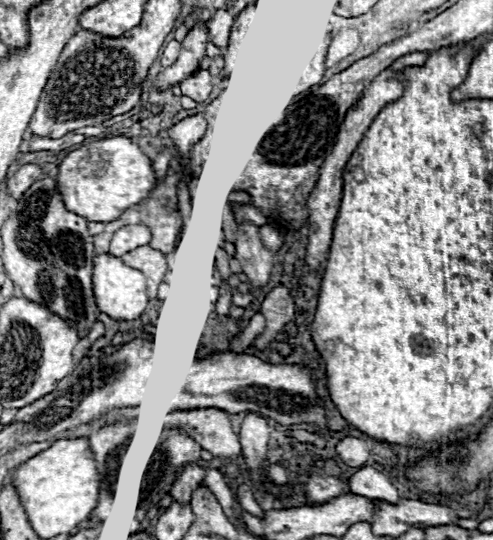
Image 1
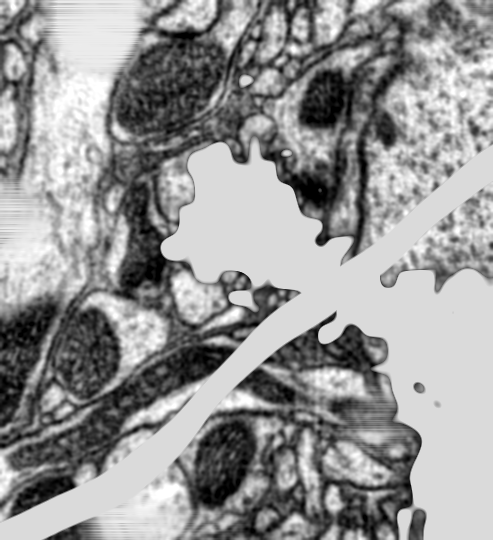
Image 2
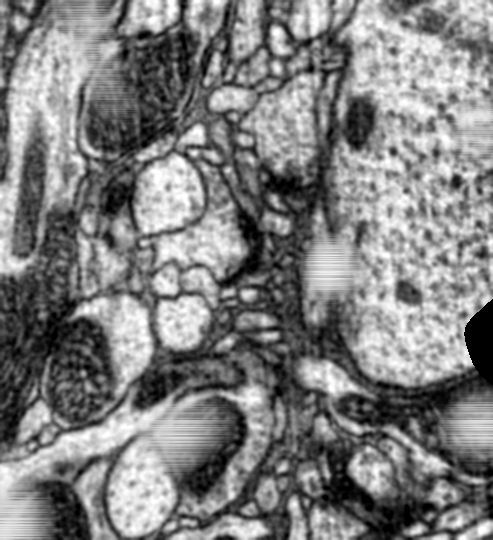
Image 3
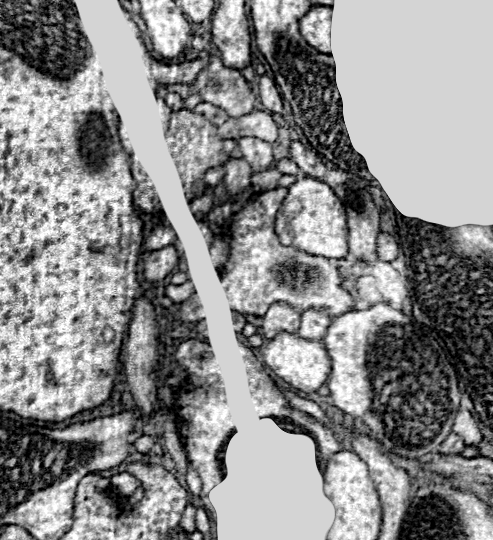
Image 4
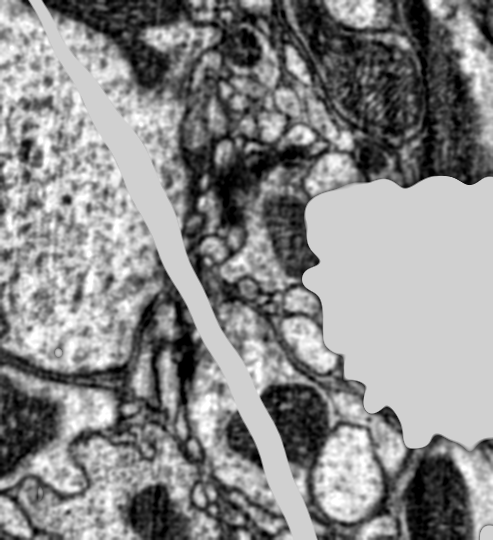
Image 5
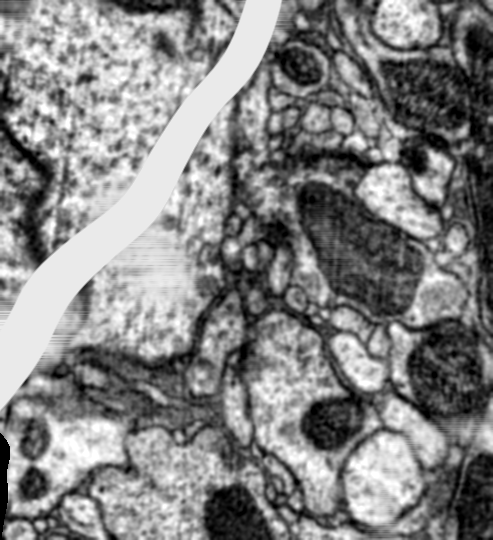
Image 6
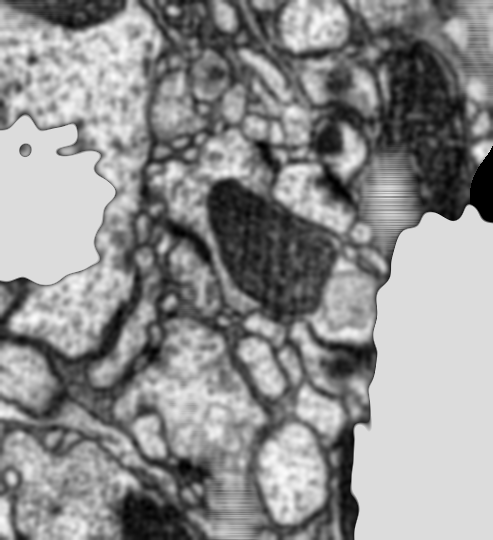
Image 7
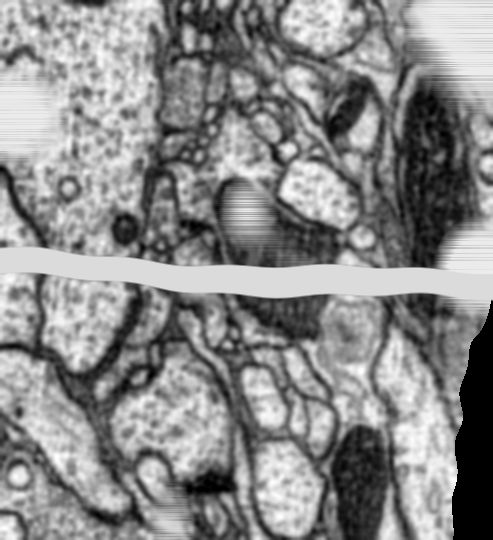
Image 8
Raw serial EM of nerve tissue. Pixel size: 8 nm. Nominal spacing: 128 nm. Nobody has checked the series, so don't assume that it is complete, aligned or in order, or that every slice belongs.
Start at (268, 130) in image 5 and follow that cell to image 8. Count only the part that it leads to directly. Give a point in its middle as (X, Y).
(244, 86)

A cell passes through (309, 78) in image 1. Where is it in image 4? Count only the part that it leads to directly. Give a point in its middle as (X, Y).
(167, 29)

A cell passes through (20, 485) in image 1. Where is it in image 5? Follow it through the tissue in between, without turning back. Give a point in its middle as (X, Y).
(346, 485)

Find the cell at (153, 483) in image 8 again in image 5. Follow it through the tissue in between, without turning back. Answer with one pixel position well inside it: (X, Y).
(168, 375)

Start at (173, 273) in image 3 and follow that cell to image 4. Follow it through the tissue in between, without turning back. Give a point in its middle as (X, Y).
(314, 323)

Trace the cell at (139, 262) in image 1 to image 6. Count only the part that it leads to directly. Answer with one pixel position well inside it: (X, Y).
(344, 318)

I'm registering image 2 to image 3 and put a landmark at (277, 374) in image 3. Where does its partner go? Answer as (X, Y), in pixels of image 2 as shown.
(305, 388)

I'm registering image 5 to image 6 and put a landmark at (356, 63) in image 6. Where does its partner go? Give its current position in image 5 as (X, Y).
(306, 50)

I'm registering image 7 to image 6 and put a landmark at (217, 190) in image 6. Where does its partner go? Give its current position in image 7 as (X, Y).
(130, 194)

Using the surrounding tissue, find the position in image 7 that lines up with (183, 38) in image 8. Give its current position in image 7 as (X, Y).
(173, 45)

